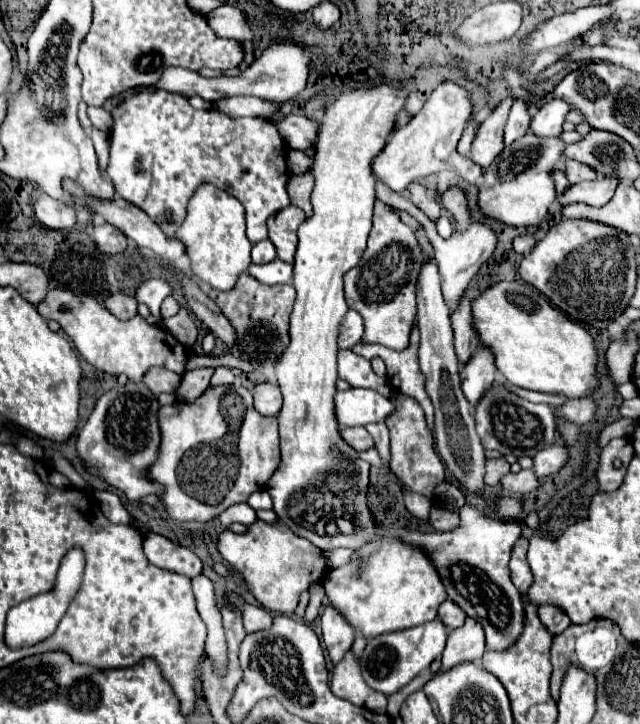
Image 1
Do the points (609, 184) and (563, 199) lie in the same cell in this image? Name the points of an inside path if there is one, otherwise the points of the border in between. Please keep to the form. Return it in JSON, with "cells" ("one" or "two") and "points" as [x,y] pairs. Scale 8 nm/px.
{"cells":"one","points":[[586,194]]}

